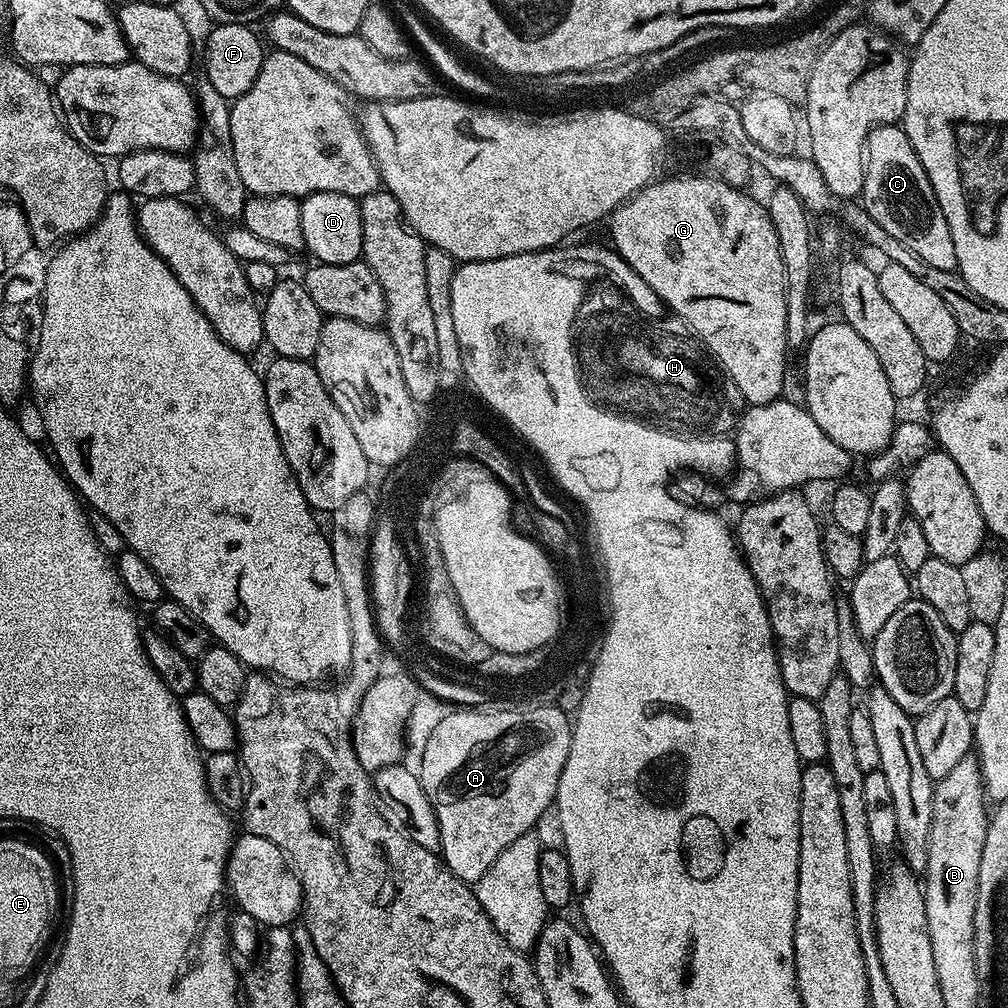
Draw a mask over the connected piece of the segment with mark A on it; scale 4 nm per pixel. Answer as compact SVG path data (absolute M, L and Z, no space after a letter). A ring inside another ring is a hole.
M465 707L452 711L456 712L442 717L433 726L420 756L418 775L438 818L439 855L458 879L472 886L490 870L494 858L498 858L514 838L533 831L544 811L553 807L558 778L562 778L566 754L570 754L573 721L558 708L506 710L501 707L497 712L484 712L488 710Z

